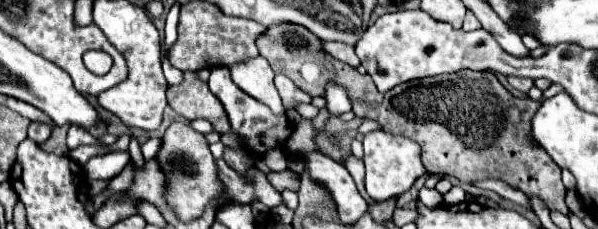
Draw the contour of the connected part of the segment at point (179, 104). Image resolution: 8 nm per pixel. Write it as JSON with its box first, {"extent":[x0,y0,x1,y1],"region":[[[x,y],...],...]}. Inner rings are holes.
{"extent":[166,72,230,134],"region":[[[186,72],[184,82],[180,86],[170,86],[166,94],[168,94],[168,104],[180,116],[188,120],[206,118],[208,122],[214,124],[214,130],[218,134],[230,132],[230,120],[220,100],[210,92],[206,82],[196,78],[195,72]]]}

